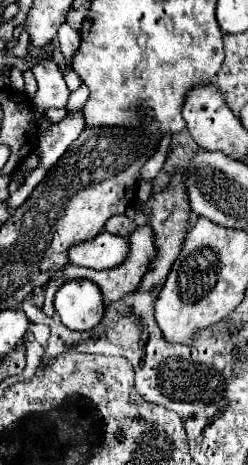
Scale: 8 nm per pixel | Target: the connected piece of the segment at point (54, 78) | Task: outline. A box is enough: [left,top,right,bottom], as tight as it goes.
[33,58,69,114]

